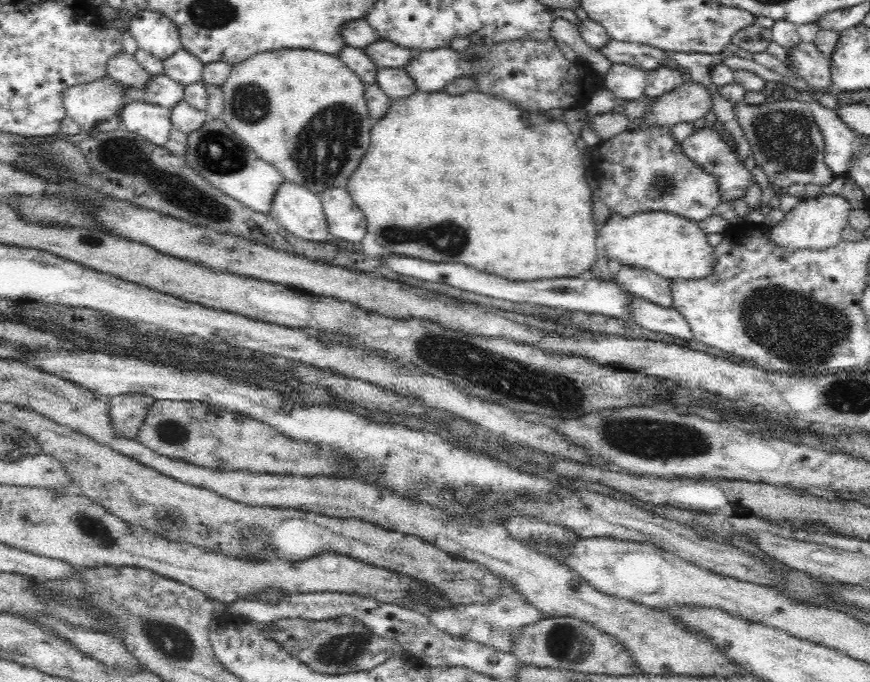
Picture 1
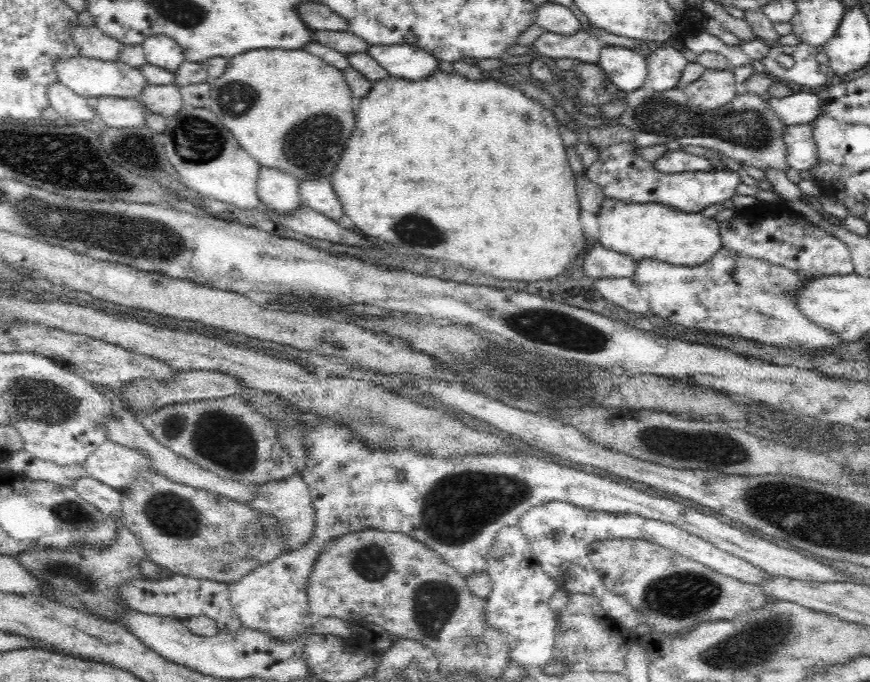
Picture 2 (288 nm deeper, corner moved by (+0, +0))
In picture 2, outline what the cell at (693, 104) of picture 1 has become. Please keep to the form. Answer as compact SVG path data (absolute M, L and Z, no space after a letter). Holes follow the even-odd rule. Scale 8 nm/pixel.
M706 70L698 82L684 88L684 96L694 108L716 110L732 102L740 94L732 70Z

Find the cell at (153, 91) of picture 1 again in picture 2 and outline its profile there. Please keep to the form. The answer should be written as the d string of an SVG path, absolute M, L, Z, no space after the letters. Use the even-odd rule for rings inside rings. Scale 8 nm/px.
M74 56L66 60L56 60L54 70L58 74L58 82L82 98L112 96L112 98L138 98L140 100L142 90L148 88L148 82L142 76L142 70L132 68L130 64L124 64L124 62L102 62L94 58Z

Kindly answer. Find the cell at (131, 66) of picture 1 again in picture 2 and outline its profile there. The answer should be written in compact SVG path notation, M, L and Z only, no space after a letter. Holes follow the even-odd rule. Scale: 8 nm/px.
M76 26L70 30L72 42L78 46L80 56L94 58L102 62L118 62L118 54L122 52L122 42L106 36L96 26Z

